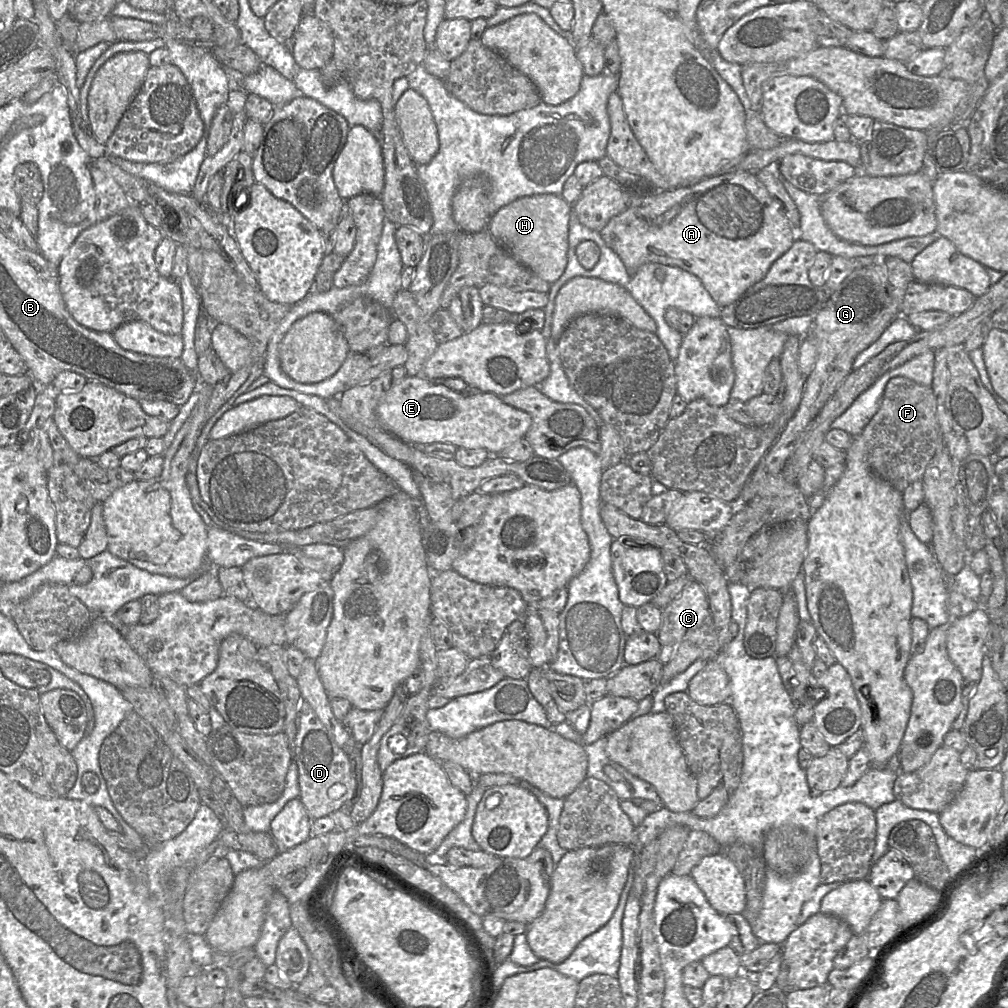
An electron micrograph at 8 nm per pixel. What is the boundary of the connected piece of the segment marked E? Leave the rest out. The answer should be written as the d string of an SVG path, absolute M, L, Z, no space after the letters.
M423 374L392 381L377 407L377 417L385 431L407 443L423 446L446 442L457 448L485 449L491 455L498 455L524 437L532 424L527 412L505 404L493 393L472 389L459 392L428 380Z

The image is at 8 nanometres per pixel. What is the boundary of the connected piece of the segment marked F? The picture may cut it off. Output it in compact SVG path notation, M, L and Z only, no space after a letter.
M905 377L892 378L885 387L879 410L861 433L869 467L901 493L911 483L922 480L927 465L943 447L936 407L932 387Z

